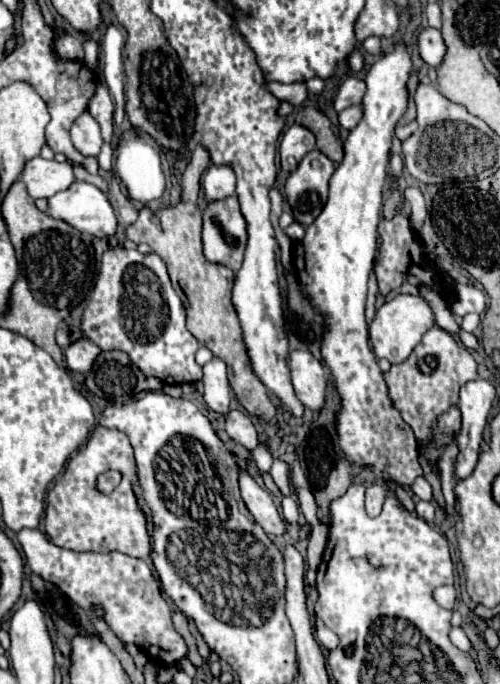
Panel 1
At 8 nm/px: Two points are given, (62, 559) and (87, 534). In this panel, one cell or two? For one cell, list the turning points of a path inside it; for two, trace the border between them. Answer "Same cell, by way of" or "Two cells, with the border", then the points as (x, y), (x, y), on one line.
Two cells, with the border (41, 528), (45, 531), (52, 544), (66, 550), (99, 553), (116, 551), (132, 558), (139, 558), (150, 562)

